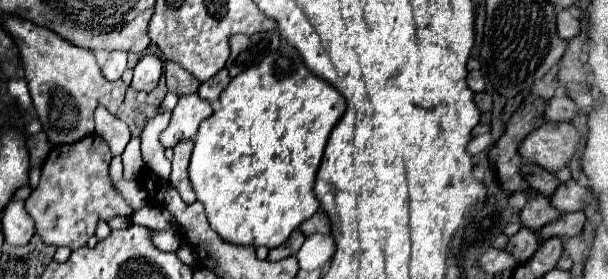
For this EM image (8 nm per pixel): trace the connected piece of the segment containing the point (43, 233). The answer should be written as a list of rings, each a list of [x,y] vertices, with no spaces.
[[[90,134],[74,144],[62,144],[50,150],[46,164],[42,166],[40,184],[26,200],[26,212],[36,222],[36,232],[44,244],[78,250],[94,236],[100,220],[134,214],[110,182],[110,160],[112,152],[98,134]]]

